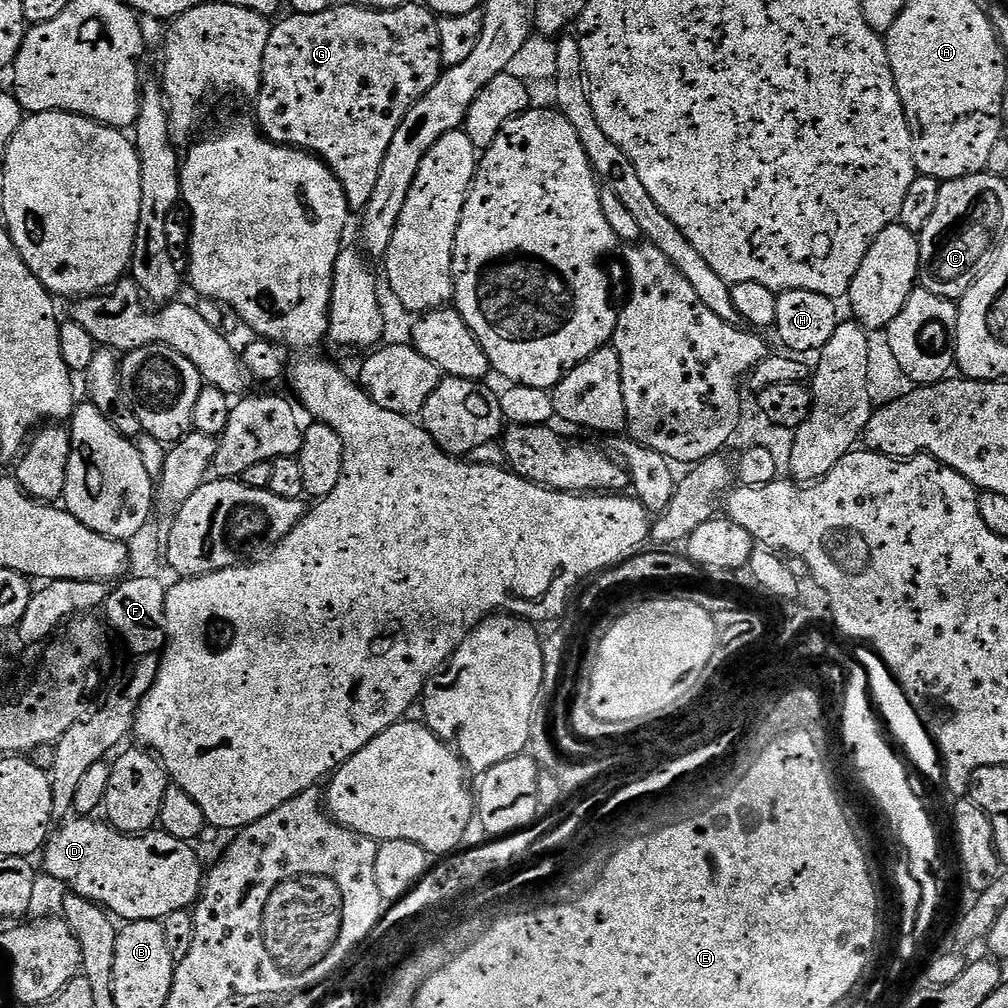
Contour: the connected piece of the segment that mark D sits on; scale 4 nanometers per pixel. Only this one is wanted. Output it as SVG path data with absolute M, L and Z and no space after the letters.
M68 818L60 829L48 837L48 843L42 849L44 868L60 884L69 884L77 896L84 896L93 904L99 904L113 917L121 921L159 920L164 921L175 912L189 911L200 898L206 879L206 868L200 865L196 852L187 840L179 840L163 830L141 832L120 832L111 824L98 818Z

